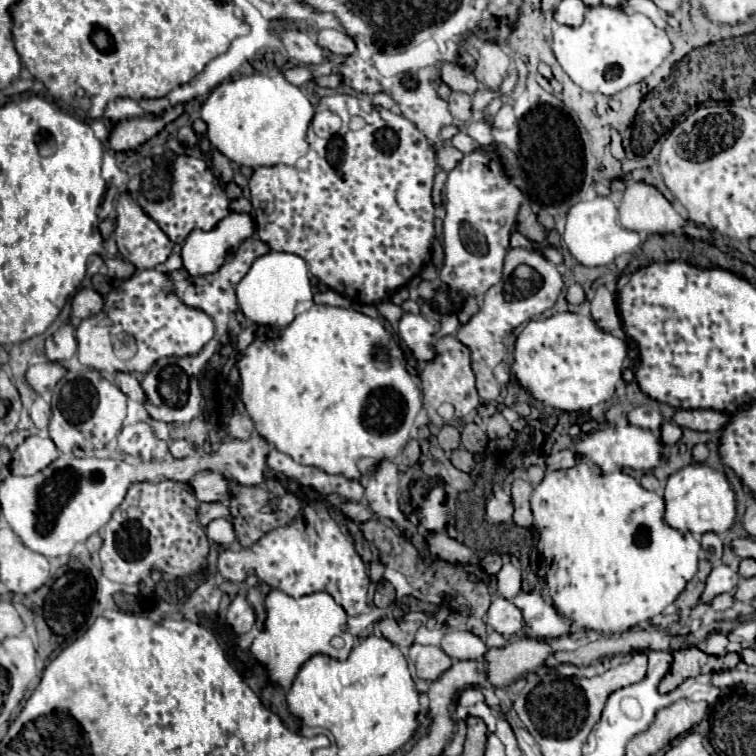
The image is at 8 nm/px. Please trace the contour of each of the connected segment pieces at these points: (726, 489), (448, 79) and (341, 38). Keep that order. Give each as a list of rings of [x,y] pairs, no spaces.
[[[689,464],[669,476],[665,486],[665,522],[671,528],[693,534],[725,534],[735,522],[735,512],[735,492],[723,472],[707,464]]]
[[[443,64],[441,66],[441,80],[451,88],[451,90],[461,90],[467,92],[469,96],[473,96],[479,90],[479,82],[473,76],[473,72],[467,72],[463,68],[459,68],[457,64]]]
[[[321,30],[319,46],[327,48],[333,54],[341,54],[341,56],[349,56],[357,50],[357,46],[353,44],[353,38],[347,36],[345,32],[337,32],[337,30]]]

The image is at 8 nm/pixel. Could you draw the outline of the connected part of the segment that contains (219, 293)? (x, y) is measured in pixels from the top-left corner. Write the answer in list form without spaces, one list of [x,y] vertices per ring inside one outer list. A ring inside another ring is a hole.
[[[253,234],[251,238],[247,238],[245,242],[241,242],[241,246],[237,248],[237,252],[233,254],[231,260],[227,260],[217,272],[207,274],[207,276],[199,276],[199,278],[191,278],[189,286],[181,292],[181,300],[185,306],[197,306],[199,310],[203,310],[213,322],[215,322],[215,334],[227,334],[227,320],[229,314],[233,310],[237,310],[237,298],[235,298],[235,286],[239,284],[239,280],[245,276],[245,272],[249,272],[253,260],[257,260],[257,256],[267,254],[269,248],[267,244],[263,244],[259,240],[257,234]]]

